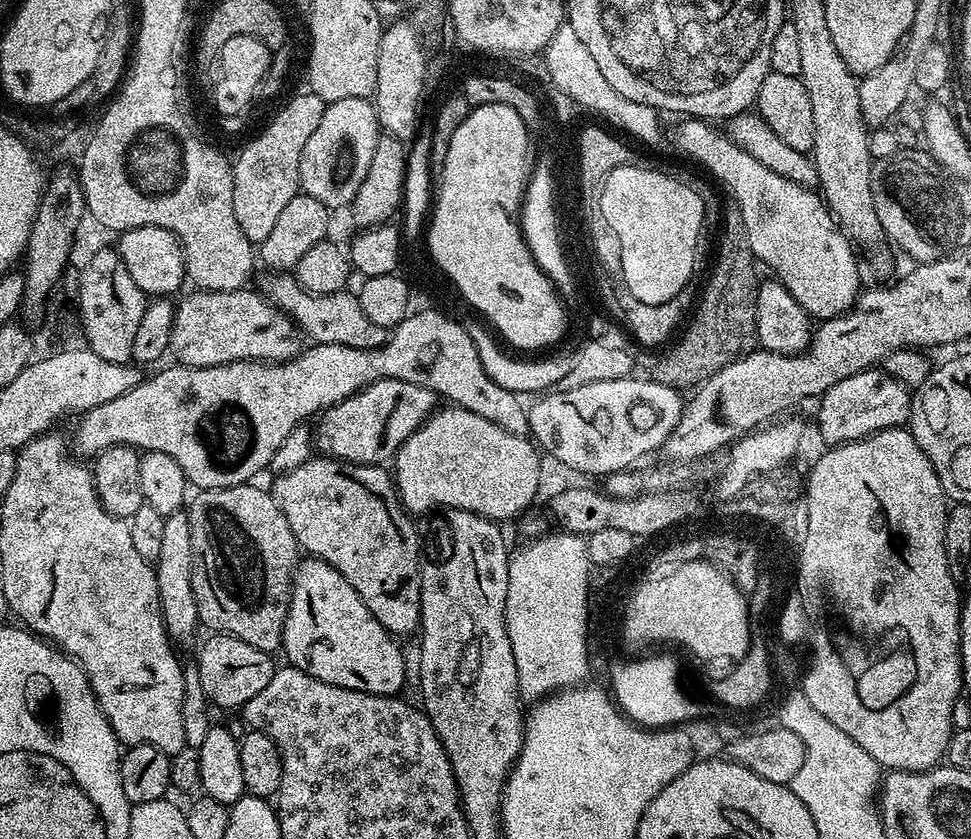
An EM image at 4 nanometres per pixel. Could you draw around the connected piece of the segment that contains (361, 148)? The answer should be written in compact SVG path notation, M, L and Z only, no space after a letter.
M342 98L331 101L322 114L314 134L306 141L300 159L300 186L303 195L318 198L329 210L347 209L358 186L370 170L370 158L378 146L382 129L376 117L376 105L368 98Z

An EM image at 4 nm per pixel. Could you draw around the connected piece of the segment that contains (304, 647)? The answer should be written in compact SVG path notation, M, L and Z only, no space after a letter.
M304 558L292 569L292 586L288 593L288 615L284 617L284 629L280 639L280 648L282 653L284 652L285 658L288 659L285 661L291 667L302 670L306 674L310 674L310 678L318 678L330 686L342 686L346 690L358 690L375 696L396 696L399 688L404 684L404 652L396 644L399 644L397 637L386 631L382 622L378 622L378 618L374 618L374 614L370 614L370 610L358 594L358 590L354 590L354 586L350 586L350 582L346 582L346 578L342 578L342 574L338 574L338 570L334 570L334 566L330 566L324 560Z

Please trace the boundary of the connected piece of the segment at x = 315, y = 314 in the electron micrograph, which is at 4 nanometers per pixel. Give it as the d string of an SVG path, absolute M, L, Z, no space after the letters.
M268 274L264 280L263 295L269 304L287 314L309 341L334 346L355 348L378 348L389 338L389 329L377 326L362 314L359 295L351 291L335 292L325 296L314 296L296 281L292 274Z

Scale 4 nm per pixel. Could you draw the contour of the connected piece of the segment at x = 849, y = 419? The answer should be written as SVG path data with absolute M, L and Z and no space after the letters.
M879 367L850 374L842 382L834 382L830 390L819 397L820 409L816 412L816 424L825 445L849 444L881 432L887 428L905 427L912 419L913 393L902 382L890 378Z

